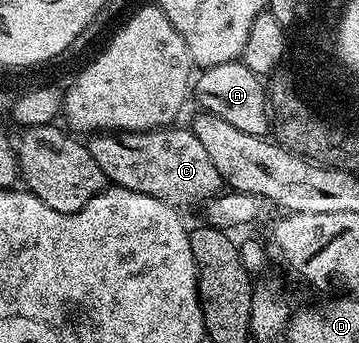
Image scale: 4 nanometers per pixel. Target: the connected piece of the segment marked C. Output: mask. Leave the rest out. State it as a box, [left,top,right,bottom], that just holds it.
[88,128,223,207]

